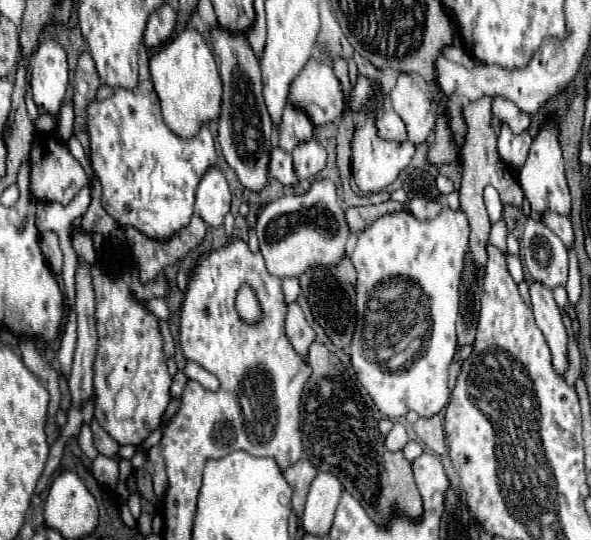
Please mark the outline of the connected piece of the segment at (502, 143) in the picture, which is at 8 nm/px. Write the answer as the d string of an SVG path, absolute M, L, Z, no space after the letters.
M503 125L503 129L499 131L499 139L497 139L497 151L499 151L499 157L511 165L513 169L521 169L525 159L527 159L527 153L529 153L529 147L531 147L531 135L527 131L519 133L519 135L513 135L509 131L507 125Z

